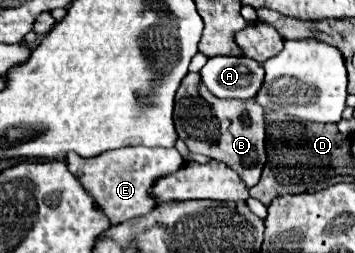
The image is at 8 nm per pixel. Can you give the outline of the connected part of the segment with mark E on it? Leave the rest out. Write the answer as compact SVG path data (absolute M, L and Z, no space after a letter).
M119 148L93 158L83 160L75 152L67 154L69 170L79 178L87 192L97 200L97 204L107 212L111 224L121 224L125 220L143 216L155 208L155 200L149 196L151 184L167 174L177 172L183 166L183 158L175 148Z

